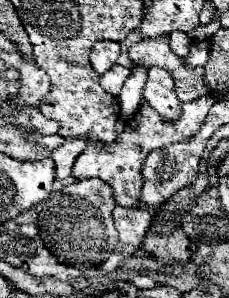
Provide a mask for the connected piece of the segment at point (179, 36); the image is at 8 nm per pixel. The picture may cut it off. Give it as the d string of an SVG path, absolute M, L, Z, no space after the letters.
M174 31L170 35L170 47L172 51L178 55L178 57L186 57L188 55L188 49L190 49L190 39L186 33L182 31Z

